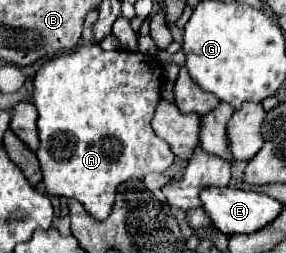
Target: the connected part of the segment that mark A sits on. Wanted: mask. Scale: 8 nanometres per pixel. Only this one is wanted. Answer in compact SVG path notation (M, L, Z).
M92 43L74 51L68 51L64 55L58 55L56 59L44 63L36 77L34 77L34 105L38 109L38 133L40 133L40 149L38 149L38 161L42 165L42 173L44 173L44 183L46 183L46 191L50 195L56 197L74 197L78 199L84 209L98 221L104 221L114 205L114 195L116 195L116 187L128 179L144 179L148 173L164 173L172 163L174 163L174 153L170 151L170 147L166 145L164 139L160 139L150 121L154 117L156 105L160 101L160 83L162 83L162 71L164 67L156 61L156 57L148 57L144 53L138 51L124 51L124 49L114 49L114 51L104 51L100 45Z

